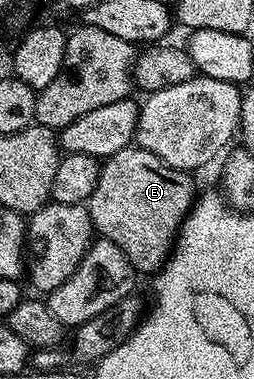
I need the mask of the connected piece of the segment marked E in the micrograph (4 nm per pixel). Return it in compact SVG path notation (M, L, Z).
M137 144L125 146L101 163L96 188L90 193L88 209L95 231L116 244L135 271L153 275L165 266L182 220L196 201L190 178L187 171L164 164L160 156L152 156Z

